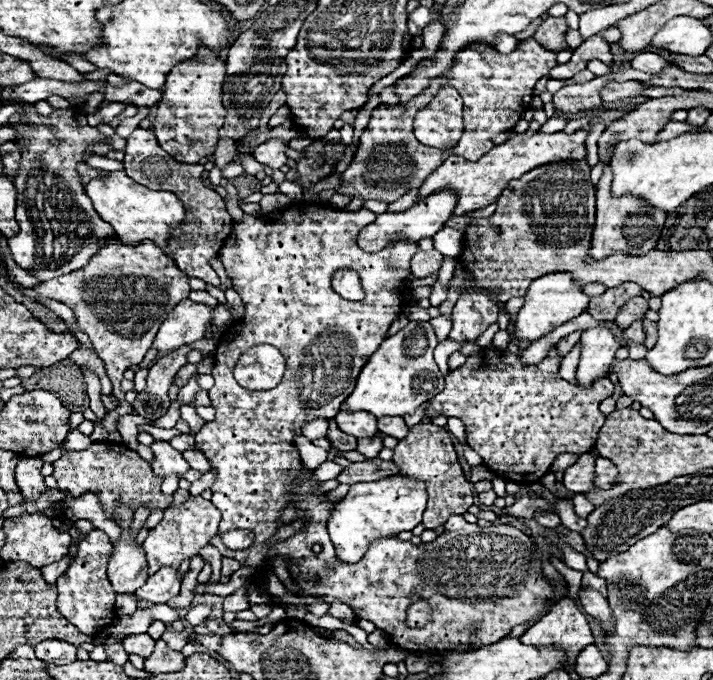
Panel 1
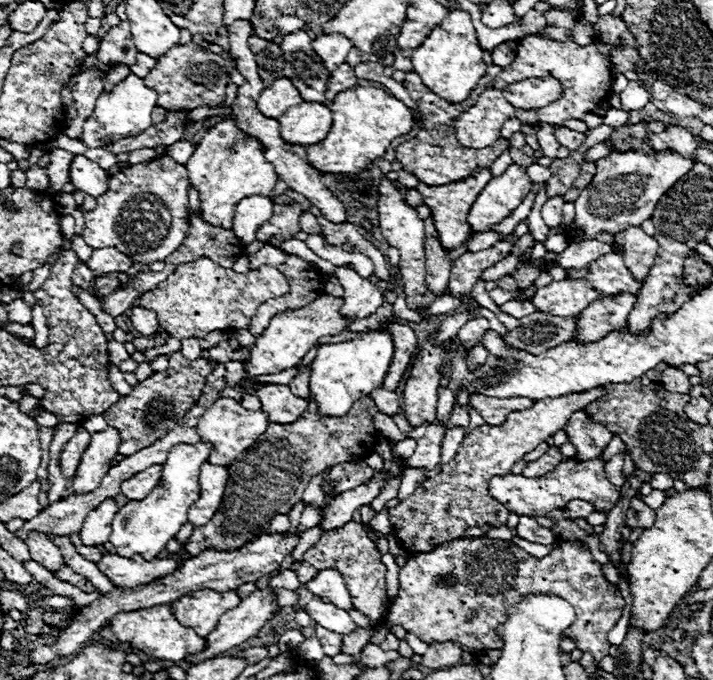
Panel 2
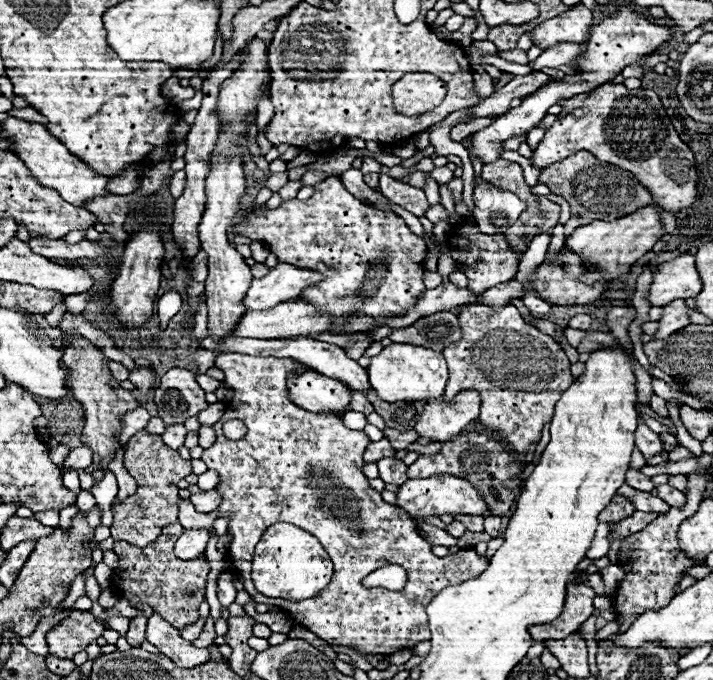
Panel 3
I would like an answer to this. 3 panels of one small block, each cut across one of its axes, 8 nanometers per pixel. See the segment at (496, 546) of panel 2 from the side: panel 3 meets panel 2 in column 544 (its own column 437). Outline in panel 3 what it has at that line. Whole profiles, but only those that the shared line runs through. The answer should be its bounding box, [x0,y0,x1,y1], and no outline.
[202,352,488,654]

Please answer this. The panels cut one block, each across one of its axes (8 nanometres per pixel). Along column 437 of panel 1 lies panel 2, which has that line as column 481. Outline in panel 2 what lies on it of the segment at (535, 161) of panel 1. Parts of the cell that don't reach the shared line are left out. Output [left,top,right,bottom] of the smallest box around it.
[416,168,492,250]

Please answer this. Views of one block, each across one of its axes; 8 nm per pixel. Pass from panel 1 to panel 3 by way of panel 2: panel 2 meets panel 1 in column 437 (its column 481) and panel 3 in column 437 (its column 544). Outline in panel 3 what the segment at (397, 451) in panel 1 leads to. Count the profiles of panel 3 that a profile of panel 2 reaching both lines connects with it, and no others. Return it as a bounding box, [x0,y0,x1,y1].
[414,388,480,442]

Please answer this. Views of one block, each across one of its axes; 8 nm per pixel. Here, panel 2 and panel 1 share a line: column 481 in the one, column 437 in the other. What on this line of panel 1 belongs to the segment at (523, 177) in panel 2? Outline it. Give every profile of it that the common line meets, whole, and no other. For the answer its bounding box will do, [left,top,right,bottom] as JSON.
[358,192,456,252]

